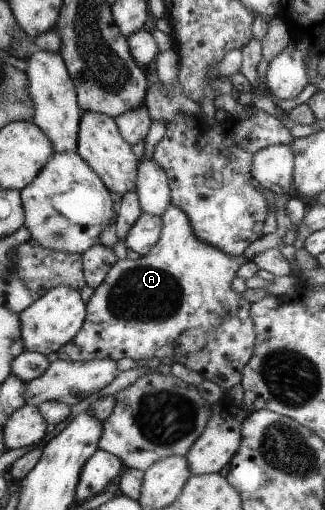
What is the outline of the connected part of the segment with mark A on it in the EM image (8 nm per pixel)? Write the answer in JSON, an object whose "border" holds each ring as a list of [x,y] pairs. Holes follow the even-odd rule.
{"border":[[[169,204],[166,210],[161,215],[162,226],[160,229],[160,236],[158,240],[153,244],[153,247],[142,256],[139,256],[136,260],[130,260],[127,258],[118,259],[107,272],[105,279],[93,290],[89,300],[86,302],[85,306],[85,317],[81,326],[81,329],[75,334],[73,339],[70,339],[65,345],[62,345],[57,351],[57,357],[59,360],[66,362],[86,362],[91,359],[96,358],[111,358],[113,361],[121,359],[122,357],[130,357],[134,361],[137,359],[151,359],[152,357],[157,357],[157,359],[163,359],[167,356],[173,361],[173,363],[179,363],[185,367],[185,369],[191,369],[195,373],[199,373],[202,379],[207,381],[212,381],[216,383],[223,392],[231,389],[233,385],[237,385],[241,381],[241,370],[245,367],[247,360],[252,357],[252,351],[254,348],[254,339],[256,336],[253,322],[248,314],[248,309],[250,308],[250,303],[242,296],[238,294],[233,289],[231,289],[231,280],[235,277],[235,271],[238,267],[246,263],[246,257],[241,254],[235,256],[234,258],[230,255],[225,255],[224,251],[209,245],[208,243],[203,243],[200,239],[197,239],[192,232],[188,217],[174,204]],[[189,327],[201,327],[206,333],[206,344],[203,346],[201,351],[188,356],[178,356],[170,352],[170,347],[172,347],[172,341],[181,333],[183,330]]]}

